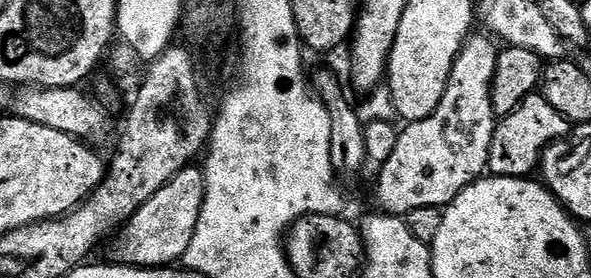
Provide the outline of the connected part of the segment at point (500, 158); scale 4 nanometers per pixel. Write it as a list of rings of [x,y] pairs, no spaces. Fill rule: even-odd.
[[[534,91],[511,111],[511,115],[500,118],[497,130],[491,139],[491,155],[489,156],[488,172],[494,177],[528,178],[538,172],[542,156],[548,145],[563,141],[570,136],[569,121],[540,92]]]

